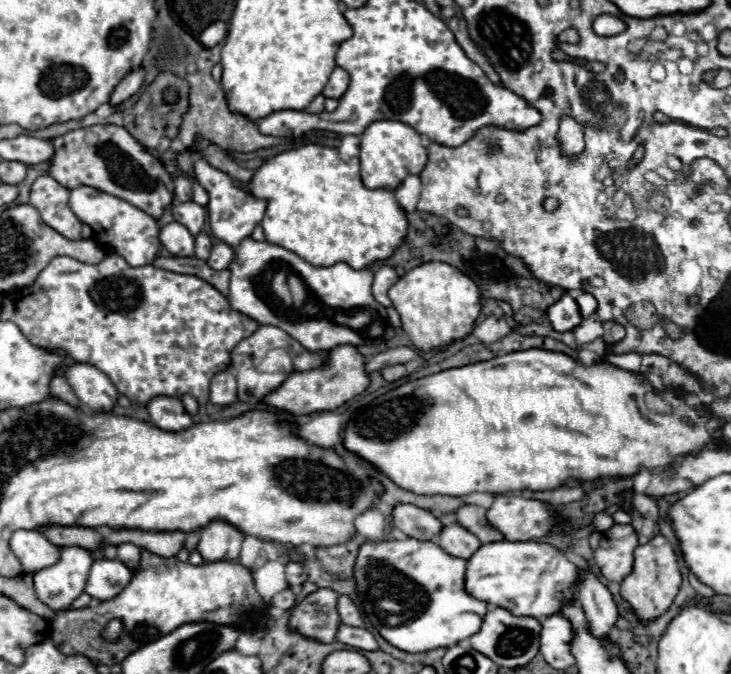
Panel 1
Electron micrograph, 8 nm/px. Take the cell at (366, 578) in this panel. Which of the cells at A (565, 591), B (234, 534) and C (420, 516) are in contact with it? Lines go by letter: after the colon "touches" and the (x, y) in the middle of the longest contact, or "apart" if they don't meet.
A: touches (469, 592)
B: apart
C: touches (418, 538)

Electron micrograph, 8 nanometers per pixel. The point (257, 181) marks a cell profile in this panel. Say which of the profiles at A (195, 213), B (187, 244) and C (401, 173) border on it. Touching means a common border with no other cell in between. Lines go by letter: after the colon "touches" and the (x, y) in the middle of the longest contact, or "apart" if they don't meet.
A: apart
B: apart
C: touches (363, 182)

